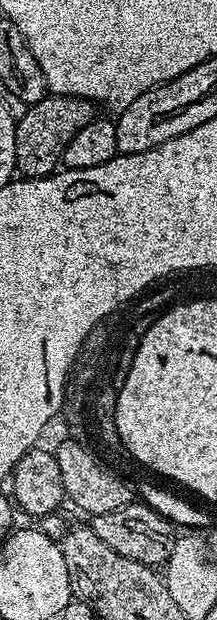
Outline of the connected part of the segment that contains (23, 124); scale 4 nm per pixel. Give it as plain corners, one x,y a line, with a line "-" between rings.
49,93
45,95
42,101
31,104
26,117
16,120
17,172
25,179
44,179
47,175
53,174
61,166
64,150
70,141
70,137
74,137
74,133
78,133
78,129
82,129
82,125
86,125
90,120
97,118
97,115
98,111
92,100
83,99
82,97

